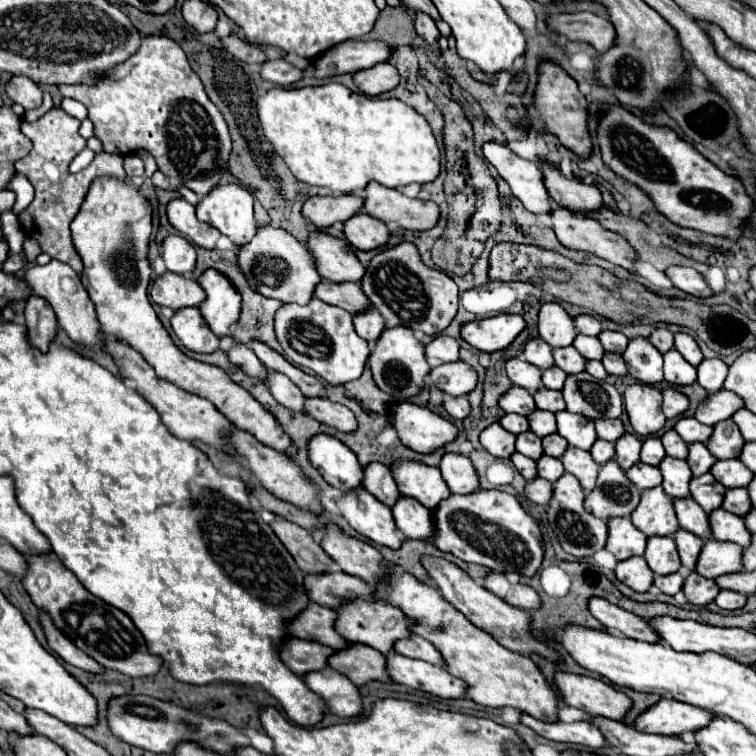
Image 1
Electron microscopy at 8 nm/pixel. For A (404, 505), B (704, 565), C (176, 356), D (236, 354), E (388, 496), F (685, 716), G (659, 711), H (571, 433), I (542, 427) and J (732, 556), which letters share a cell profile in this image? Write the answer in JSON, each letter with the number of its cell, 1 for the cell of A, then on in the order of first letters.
{"A":1,"B":2,"C":3,"D":4,"E":5,"F":6,"G":6,"H":7,"I":8,"J":2}

